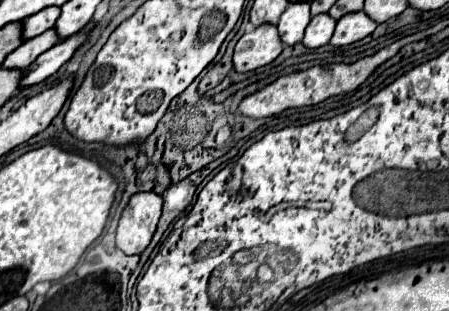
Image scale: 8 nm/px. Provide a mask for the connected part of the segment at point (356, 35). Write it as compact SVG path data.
M355 12L355 16L343 16L343 20L339 20L335 26L331 46L343 48L353 42L359 42L365 36L369 36L375 30L375 26L377 24L371 24L371 20L363 16L363 12Z

